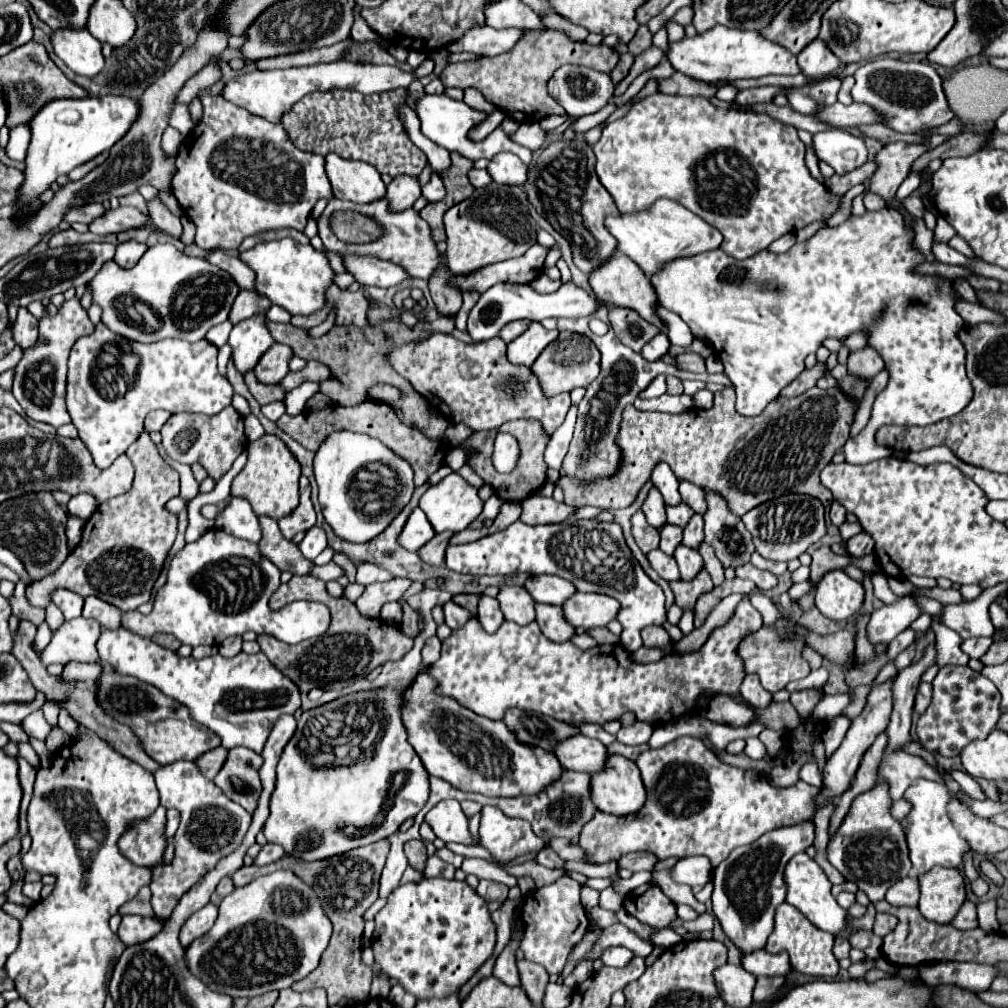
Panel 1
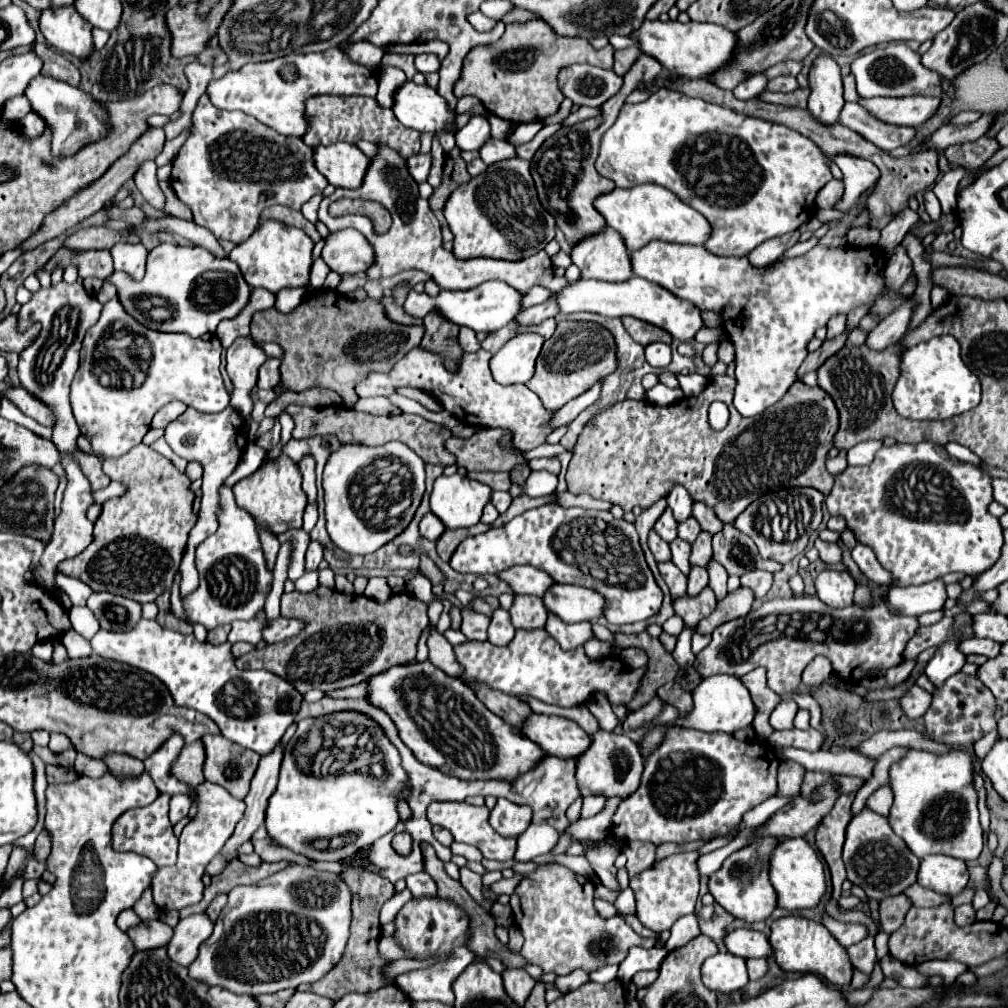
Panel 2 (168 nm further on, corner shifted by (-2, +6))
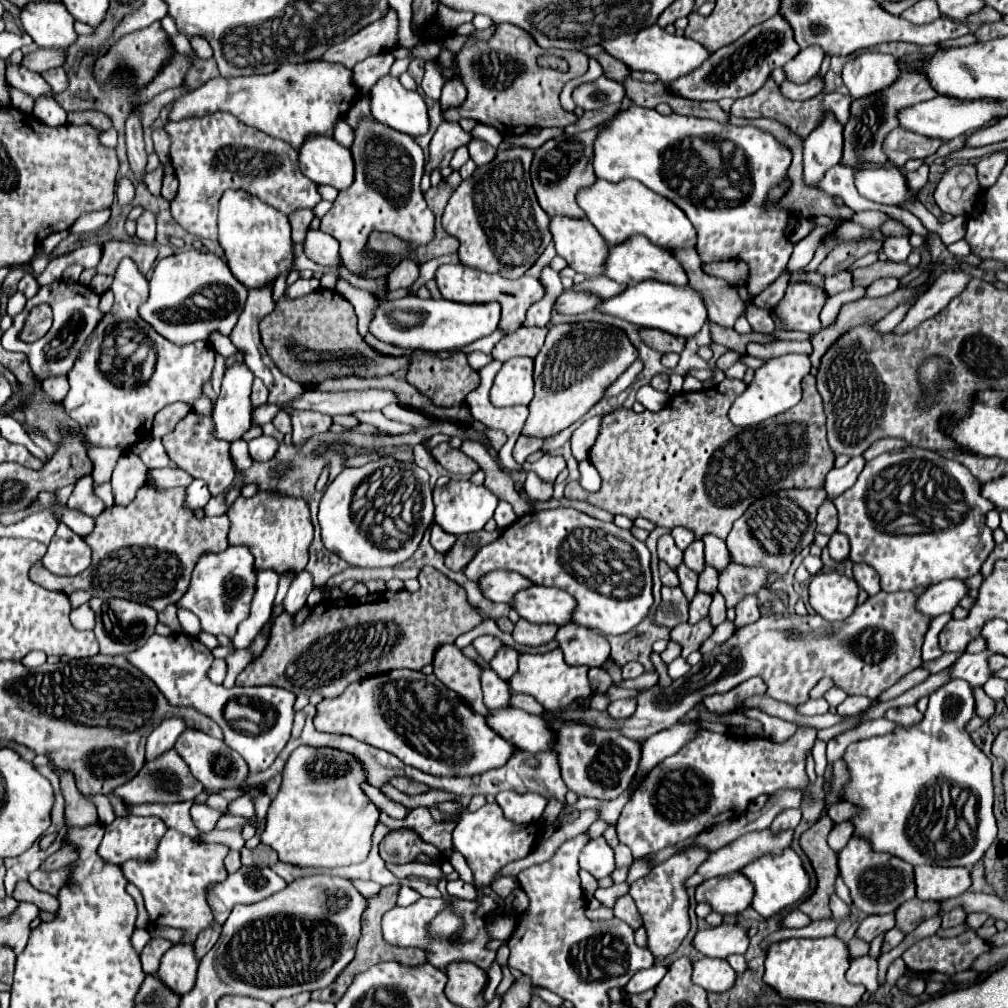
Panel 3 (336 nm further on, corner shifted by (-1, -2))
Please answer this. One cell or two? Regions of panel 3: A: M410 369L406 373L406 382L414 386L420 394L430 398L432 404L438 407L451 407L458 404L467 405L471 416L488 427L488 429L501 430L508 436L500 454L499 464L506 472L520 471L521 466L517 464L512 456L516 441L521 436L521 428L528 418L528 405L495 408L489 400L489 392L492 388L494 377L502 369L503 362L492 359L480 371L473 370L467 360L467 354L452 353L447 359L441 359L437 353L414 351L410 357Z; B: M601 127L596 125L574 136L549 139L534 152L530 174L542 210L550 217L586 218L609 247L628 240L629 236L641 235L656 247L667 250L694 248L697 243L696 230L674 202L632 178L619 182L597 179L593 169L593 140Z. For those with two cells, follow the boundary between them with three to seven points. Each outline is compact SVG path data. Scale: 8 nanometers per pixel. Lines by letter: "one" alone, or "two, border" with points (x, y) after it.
A: two, border (479, 371), (479, 383), (466, 396), (465, 402)
B: two, border (596, 178), (591, 184), (582, 187), (575, 194), (575, 202), (585, 217)

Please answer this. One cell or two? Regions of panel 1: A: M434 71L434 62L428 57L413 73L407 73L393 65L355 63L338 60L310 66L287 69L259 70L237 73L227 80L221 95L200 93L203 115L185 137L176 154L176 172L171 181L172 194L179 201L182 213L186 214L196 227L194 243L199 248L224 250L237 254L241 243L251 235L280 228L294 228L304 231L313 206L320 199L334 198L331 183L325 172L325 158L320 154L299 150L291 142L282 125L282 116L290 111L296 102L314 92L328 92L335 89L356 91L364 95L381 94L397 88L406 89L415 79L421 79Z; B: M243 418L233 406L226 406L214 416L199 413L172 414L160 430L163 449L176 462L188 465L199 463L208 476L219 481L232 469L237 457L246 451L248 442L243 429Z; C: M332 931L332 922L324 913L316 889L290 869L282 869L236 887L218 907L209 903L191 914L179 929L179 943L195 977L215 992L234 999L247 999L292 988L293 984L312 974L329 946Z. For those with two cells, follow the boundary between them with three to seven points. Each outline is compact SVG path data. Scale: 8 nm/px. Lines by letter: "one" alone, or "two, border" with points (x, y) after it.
A: two, border (220, 95), (250, 113), (281, 125)
B: one
C: two, border (218, 907), (216, 918), (208, 932), (197, 937), (184, 949)

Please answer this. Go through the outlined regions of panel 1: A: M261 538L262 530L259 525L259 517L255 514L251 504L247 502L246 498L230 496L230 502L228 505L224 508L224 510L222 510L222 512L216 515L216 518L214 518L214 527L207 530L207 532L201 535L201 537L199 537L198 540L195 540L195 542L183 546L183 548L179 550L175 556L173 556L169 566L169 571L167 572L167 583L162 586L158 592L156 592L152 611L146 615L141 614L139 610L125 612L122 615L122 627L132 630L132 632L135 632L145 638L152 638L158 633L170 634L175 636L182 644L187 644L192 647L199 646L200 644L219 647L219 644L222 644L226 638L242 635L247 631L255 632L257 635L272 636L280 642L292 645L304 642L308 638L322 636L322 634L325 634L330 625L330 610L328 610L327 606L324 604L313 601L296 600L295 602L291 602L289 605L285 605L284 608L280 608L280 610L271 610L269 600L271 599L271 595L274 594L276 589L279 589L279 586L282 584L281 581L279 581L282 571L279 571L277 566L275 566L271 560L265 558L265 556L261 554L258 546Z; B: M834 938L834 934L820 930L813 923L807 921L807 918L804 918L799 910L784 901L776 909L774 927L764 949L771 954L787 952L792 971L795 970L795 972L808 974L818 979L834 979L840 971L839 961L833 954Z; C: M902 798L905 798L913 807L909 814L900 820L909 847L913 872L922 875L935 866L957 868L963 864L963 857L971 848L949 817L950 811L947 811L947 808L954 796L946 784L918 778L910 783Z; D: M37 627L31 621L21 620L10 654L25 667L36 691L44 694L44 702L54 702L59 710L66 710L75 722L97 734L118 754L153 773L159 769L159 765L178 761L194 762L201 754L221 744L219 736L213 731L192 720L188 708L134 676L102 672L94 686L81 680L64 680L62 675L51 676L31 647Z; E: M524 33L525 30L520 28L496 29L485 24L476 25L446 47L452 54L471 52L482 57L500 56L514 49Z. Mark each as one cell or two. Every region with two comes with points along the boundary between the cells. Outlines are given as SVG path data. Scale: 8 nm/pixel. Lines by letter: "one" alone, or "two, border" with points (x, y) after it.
A: two, border (213, 527), (223, 529), (237, 537), (243, 537), (257, 543)
B: one
C: one
D: two, border (94, 685), (98, 705), (116, 721), (126, 725), (142, 749), (160, 764)
E: one

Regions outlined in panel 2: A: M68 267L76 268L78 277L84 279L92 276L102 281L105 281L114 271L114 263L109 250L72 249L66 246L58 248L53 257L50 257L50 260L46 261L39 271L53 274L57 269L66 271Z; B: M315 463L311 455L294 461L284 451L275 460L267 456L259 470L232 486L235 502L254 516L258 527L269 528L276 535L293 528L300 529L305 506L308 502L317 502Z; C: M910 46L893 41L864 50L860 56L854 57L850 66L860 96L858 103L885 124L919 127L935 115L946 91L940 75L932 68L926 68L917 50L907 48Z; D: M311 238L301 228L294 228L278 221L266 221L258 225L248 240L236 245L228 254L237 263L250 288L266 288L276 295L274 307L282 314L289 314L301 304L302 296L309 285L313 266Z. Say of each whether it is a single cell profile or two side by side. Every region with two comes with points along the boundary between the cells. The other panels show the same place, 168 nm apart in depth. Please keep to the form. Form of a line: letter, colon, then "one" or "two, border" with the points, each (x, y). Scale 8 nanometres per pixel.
A: one
B: two, border (298, 461), (301, 486), (308, 501)
C: two, border (860, 97), (930, 95), (936, 96), (940, 100)
D: two, border (304, 289), (302, 287), (284, 287), (275, 294)

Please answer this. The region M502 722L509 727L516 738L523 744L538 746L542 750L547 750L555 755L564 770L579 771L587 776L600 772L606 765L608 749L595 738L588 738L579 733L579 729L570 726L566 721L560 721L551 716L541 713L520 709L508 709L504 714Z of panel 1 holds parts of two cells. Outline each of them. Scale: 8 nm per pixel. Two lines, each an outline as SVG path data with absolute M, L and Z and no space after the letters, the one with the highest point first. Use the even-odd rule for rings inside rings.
M520 709L506 710L502 722L523 744L538 746L551 753L554 745L558 745L563 739L580 734L578 728L570 726L566 721Z
M582 734L565 738L554 745L552 754L564 770L579 771L587 776L600 772L606 765L608 749L595 738Z

